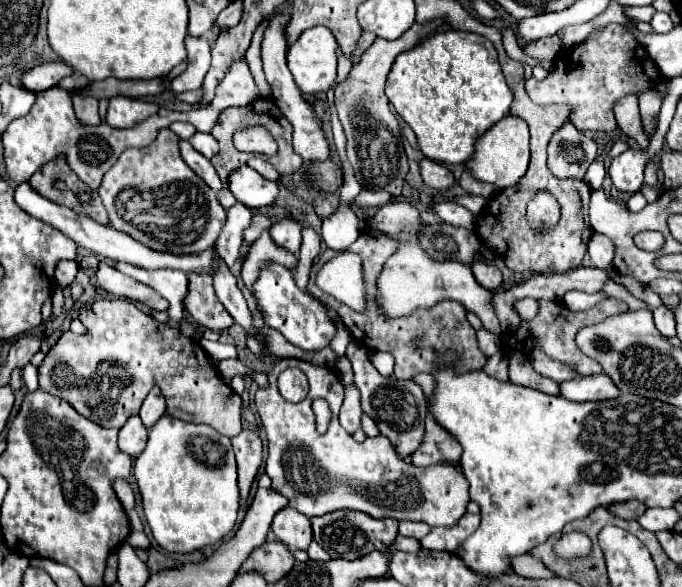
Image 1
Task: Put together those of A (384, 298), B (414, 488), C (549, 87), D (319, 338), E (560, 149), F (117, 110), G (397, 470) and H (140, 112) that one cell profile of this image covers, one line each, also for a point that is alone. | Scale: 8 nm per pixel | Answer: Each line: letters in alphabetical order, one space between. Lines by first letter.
A
B G
C
D
E
F H

